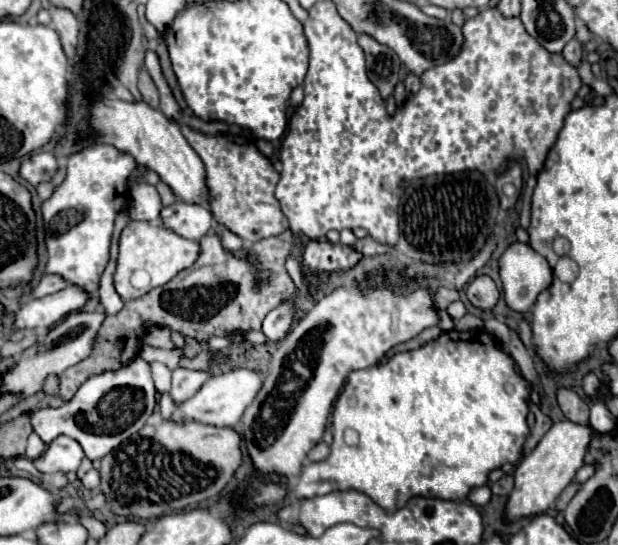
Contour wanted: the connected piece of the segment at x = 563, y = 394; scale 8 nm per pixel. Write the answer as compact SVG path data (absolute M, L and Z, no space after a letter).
M560 387L556 391L556 399L558 399L560 411L568 421L578 425L588 425L588 405L584 405L584 401L574 391Z

